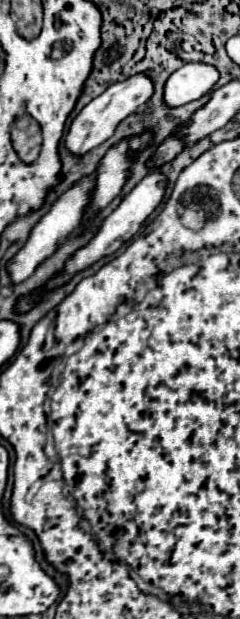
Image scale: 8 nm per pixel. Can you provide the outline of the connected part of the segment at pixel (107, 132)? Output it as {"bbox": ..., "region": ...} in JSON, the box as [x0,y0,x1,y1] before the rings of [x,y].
{"bbox":[65,74,153,156],"region":[[[137,74],[133,78],[127,78],[123,82],[115,82],[111,84],[101,96],[93,98],[71,122],[69,126],[69,132],[65,136],[65,148],[73,154],[73,156],[83,156],[87,154],[91,148],[103,144],[111,134],[113,130],[117,128],[117,124],[129,116],[131,112],[135,112],[137,108],[141,108],[153,94],[153,84],[149,80],[149,76],[145,74]]]}

